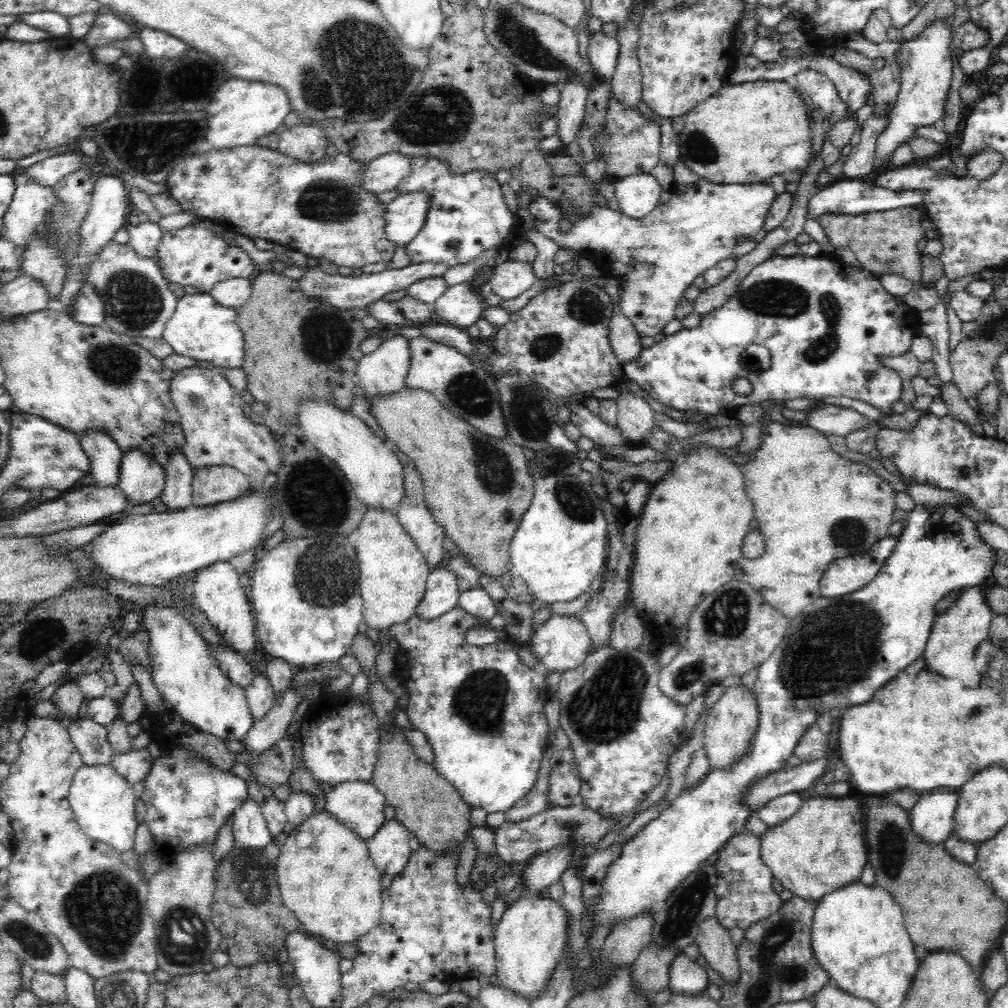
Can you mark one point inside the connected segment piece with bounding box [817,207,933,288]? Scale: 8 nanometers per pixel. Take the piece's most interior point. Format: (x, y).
(886, 242)

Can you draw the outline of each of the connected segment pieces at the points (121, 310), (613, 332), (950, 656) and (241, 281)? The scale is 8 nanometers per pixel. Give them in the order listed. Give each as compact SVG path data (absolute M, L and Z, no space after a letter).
M110 239L96 253L93 253L92 257L89 257L89 262L84 269L85 272L81 273L81 282L85 286L93 287L97 296L101 298L105 312L103 325L109 331L130 338L160 339L162 337L165 324L176 310L178 298L168 289L168 282L153 257L140 256L129 243L119 244L114 239Z
M616 312L609 320L609 336L610 346L616 355L616 358L624 365L634 360L640 353L642 345L640 345L641 337L636 333L636 329L632 322L626 318L621 312Z
M980 585L966 588L957 599L947 610L938 614L932 624L923 654L926 663L924 671L940 674L944 678L960 678L964 684L968 684L968 688L976 688L981 680L981 672L976 668L976 652L979 645L988 640L995 614L986 605L984 590Z
M234 277L220 281L210 289L216 304L238 309L247 303L252 294L252 278Z

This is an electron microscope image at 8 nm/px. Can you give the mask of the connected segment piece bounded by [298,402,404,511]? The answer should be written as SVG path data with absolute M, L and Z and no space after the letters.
M331 404L302 406L298 412L299 428L324 456L338 465L357 497L369 508L394 511L404 498L403 466L395 449L383 442L352 411L341 411Z

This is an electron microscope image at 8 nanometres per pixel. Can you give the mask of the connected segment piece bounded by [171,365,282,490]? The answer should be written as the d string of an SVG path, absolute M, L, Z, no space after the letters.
M208 365L184 368L175 372L171 382L171 399L180 415L186 442L181 448L193 469L228 465L247 476L249 488L261 490L266 475L281 465L279 447L269 428L254 424L242 411L244 401L232 385Z

